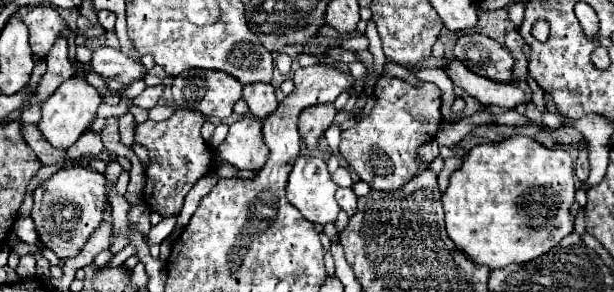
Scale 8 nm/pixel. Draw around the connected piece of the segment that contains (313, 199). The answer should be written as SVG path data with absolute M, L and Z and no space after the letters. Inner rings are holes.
M298 157L294 163L294 169L288 177L288 185L286 185L290 203L302 213L304 219L308 219L310 223L320 223L320 225L334 223L340 213L338 203L334 199L336 189L338 189L338 185L332 181L326 163L320 157Z

